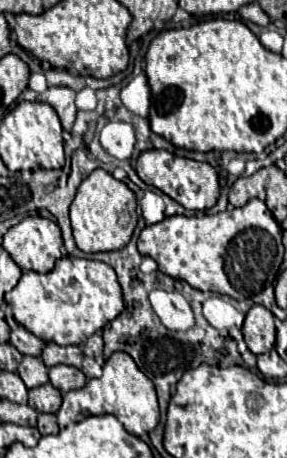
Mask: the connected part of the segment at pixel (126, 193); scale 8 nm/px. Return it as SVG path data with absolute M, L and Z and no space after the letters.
M94 169L78 187L76 197L70 205L70 223L74 239L80 251L98 253L98 251L116 251L122 249L136 227L136 195L118 179L114 179L104 169Z

